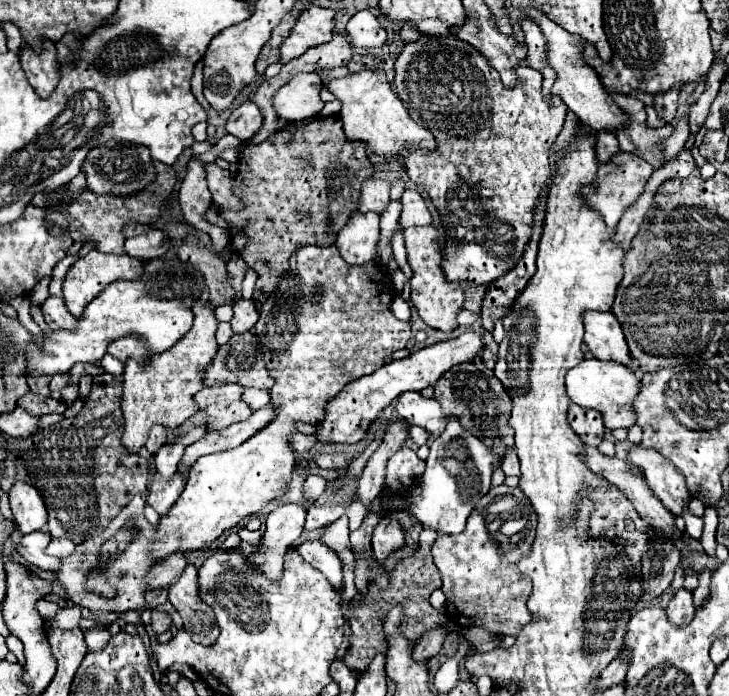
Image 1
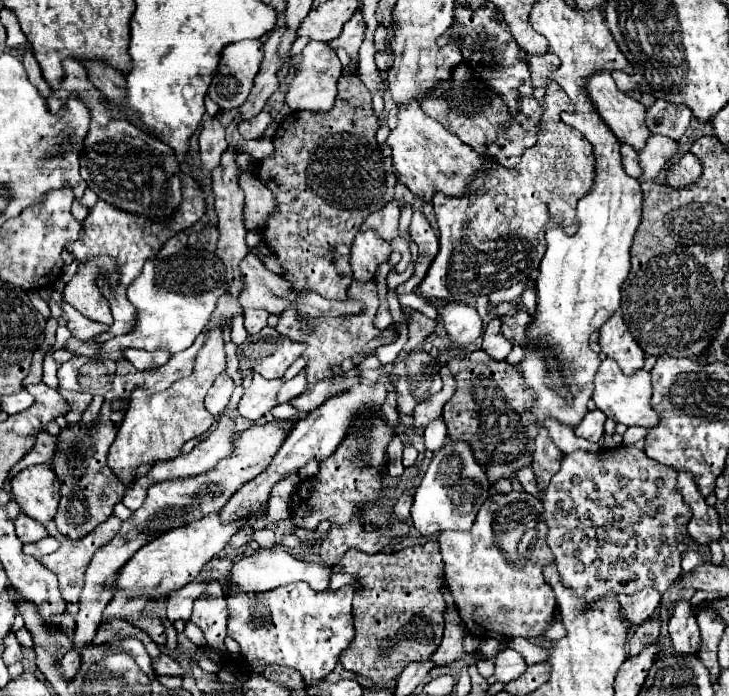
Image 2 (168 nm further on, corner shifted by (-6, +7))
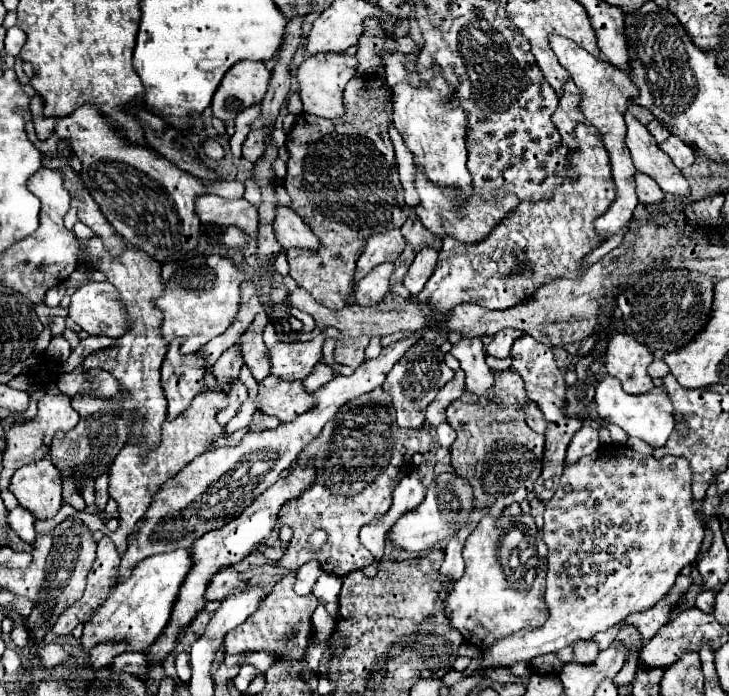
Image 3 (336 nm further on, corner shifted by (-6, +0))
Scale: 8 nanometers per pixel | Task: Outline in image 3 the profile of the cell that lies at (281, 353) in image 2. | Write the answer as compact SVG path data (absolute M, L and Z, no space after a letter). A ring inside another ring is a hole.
M269 324L263 332L265 346L269 350L271 362L271 376L281 380L301 380L305 378L311 368L321 360L321 350L325 336L317 336L307 342L291 342L283 344L275 338L273 324Z

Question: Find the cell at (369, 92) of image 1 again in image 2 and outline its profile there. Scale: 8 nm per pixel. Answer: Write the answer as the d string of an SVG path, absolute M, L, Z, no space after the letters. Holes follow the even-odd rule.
M403 107L399 109L399 125L391 131L387 143L393 149L397 181L409 187L417 199L427 203L431 203L435 193L443 193L447 197L467 195L467 185L475 179L475 175L489 169L485 159L475 149L463 145L461 139L447 133L445 127L425 115L421 107L411 107L411 111L403 111Z

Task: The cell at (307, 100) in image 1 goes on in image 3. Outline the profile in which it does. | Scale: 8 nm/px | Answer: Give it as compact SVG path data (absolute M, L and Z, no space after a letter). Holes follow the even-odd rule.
M321 52L315 56L309 56L301 62L297 70L297 80L299 80L299 94L303 102L303 112L311 112L321 118L339 118L343 114L343 90L345 84L355 76L357 60L355 56L347 54L335 54L335 52Z

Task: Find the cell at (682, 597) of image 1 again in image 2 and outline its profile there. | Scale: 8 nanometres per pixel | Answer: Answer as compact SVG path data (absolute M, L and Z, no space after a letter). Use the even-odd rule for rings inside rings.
M679 601L669 619L669 635L675 655L695 655L699 651L699 627L689 601Z

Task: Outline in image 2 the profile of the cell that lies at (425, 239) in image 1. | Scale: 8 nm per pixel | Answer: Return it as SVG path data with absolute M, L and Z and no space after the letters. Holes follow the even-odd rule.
M437 303L437 311L445 321L445 329L453 349L467 349L483 331L483 321L479 313L469 305Z

